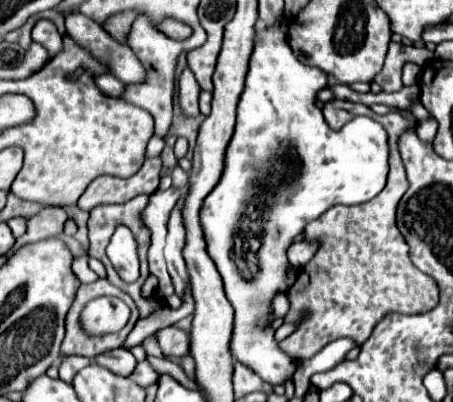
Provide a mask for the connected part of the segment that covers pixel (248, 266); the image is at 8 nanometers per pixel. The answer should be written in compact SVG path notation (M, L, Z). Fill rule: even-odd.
M279 16L271 26L257 26L257 44L255 50L251 54L251 62L249 62L249 72L245 78L245 90L241 94L239 106L237 106L237 124L235 124L235 134L231 138L231 146L227 146L227 166L223 166L223 182L219 182L219 186L215 186L215 190L211 190L211 194L205 198L203 202L203 210L201 210L201 222L203 222L203 234L205 234L205 242L207 242L207 252L211 254L211 260L215 262L219 274L223 276L223 284L225 284L225 294L231 302L231 306L235 308L235 330L233 330L233 340L231 340L231 352L235 354L235 358L239 362L243 362L245 366L249 366L261 380L269 382L271 386L277 384L285 384L289 378L293 378L295 374L295 360L291 360L287 354L283 354L273 338L273 330L267 330L269 326L269 316L271 316L271 298L275 296L275 292L285 292L293 286L295 276L287 274L287 248L293 242L295 236L299 236L303 232L303 228L319 218L323 212L327 212L331 206L337 204L363 204L371 198L375 198L387 182L387 154L389 154L389 146L387 146L387 132L383 130L383 126L379 122L375 122L373 118L353 118L349 122L349 126L343 126L339 132L331 130L321 114L321 108L315 106L315 94L327 86L327 74L307 66L303 62L297 60L297 56L291 52L289 44L287 44L287 36L281 30L281 24L285 22L285 16Z

